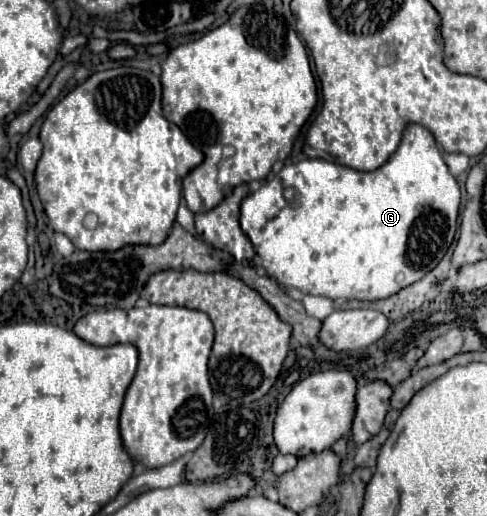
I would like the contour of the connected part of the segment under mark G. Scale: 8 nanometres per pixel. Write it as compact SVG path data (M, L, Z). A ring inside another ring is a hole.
M409 123L403 131L401 143L397 147L397 151L391 155L391 159L387 159L385 165L381 165L375 171L363 173L363 171L355 171L351 167L339 165L339 163L331 163L325 159L305 159L299 163L291 163L291 165L283 165L283 169L277 173L279 185L273 187L271 179L263 181L263 185L255 191L249 193L243 203L241 203L241 229L247 233L247 237L251 239L253 247L257 249L257 255L263 259L263 267L265 271L277 279L281 285L285 287L293 287L299 289L301 293L309 293L309 295L321 295L321 297L329 297L329 299L361 299L361 301L371 301L371 299L385 299L393 293L397 293L399 289L419 281L421 277L425 277L431 269L437 267L437 263L441 261L441 257L445 255L445 251L449 249L453 237L455 237L455 229L457 229L457 215L459 215L459 205L461 205L461 189L455 181L455 177L449 173L447 163L443 161L443 155L437 147L435 137L417 123ZM285 189L293 189L295 191L295 199L287 201L283 191Z

